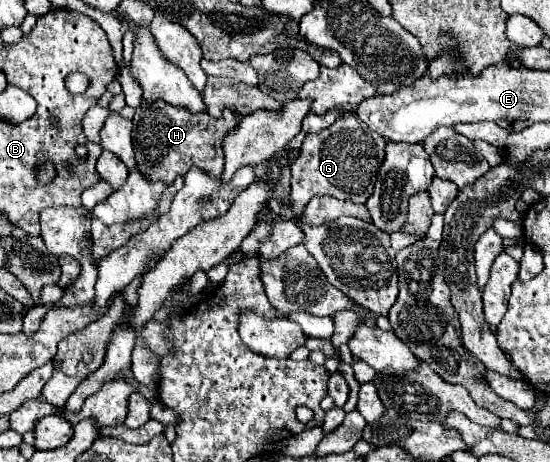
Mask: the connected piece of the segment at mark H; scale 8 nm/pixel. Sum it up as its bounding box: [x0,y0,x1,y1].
[133,102,237,184]

